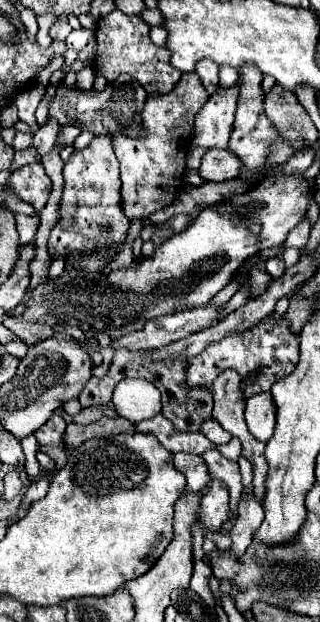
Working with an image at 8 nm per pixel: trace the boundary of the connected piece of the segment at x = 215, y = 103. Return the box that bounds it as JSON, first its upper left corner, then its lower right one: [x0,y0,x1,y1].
[193,89,239,149]

